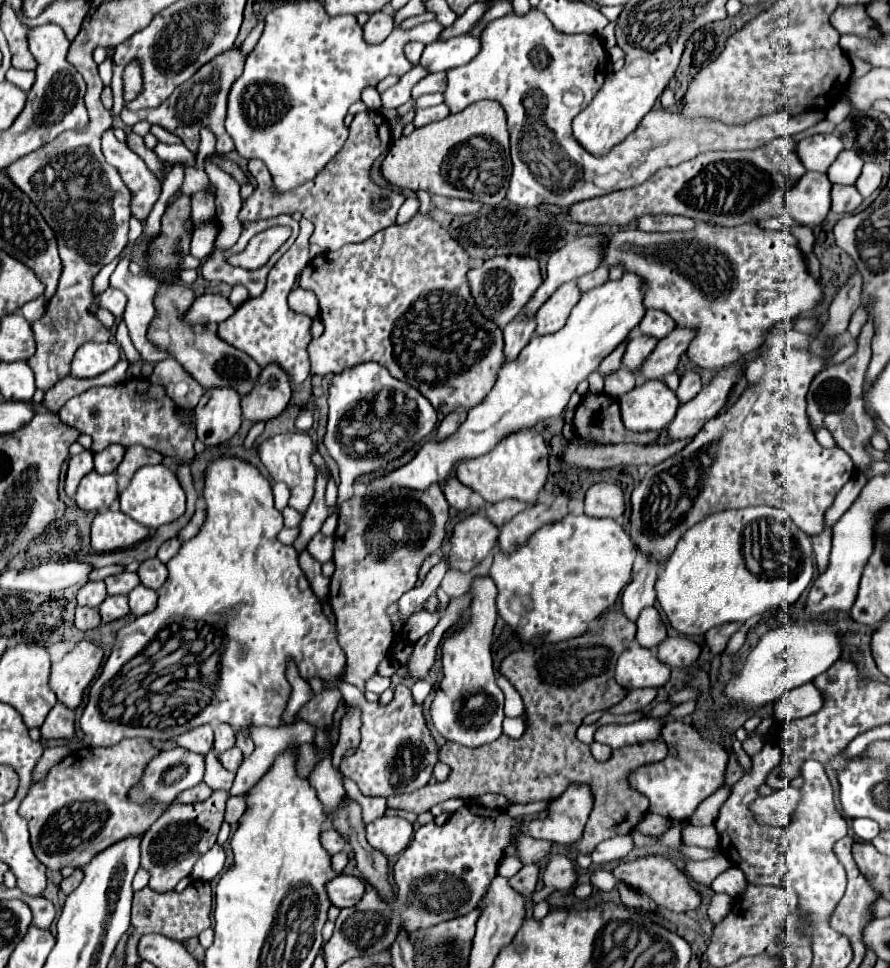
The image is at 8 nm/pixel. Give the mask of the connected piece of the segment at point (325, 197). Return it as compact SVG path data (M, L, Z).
M378 111L358 113L350 125L350 137L342 147L342 153L330 161L318 177L298 189L286 193L274 193L274 185L266 165L260 159L252 159L248 163L248 171L256 179L254 193L242 201L240 221L258 221L270 219L278 215L292 215L300 211L308 221L314 223L314 233L310 243L320 245L324 251L340 249L346 243L360 243L374 233L396 223L396 215L400 205L404 203L404 195L398 189L384 189L372 181L370 169L374 161L384 155L390 147L390 125Z

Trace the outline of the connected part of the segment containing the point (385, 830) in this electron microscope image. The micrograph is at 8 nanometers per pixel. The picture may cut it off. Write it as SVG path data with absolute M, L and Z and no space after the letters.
M380 817L366 825L368 843L386 857L402 853L412 835L412 825L400 817Z

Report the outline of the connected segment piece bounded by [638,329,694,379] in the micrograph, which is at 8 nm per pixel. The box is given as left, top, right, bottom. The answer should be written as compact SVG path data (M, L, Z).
M674 329L668 337L658 341L656 349L640 367L638 375L644 379L660 379L672 373L680 361L680 355L688 349L688 343L694 339L694 331L690 329Z

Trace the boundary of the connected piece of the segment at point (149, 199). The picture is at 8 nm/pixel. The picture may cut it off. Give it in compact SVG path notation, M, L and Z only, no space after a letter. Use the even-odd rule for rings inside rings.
M112 131L104 133L102 151L106 161L120 171L126 187L132 193L132 203L130 203L132 217L144 221L160 197L162 191L160 181L150 169L146 169L146 163L126 147L126 143L114 137Z

